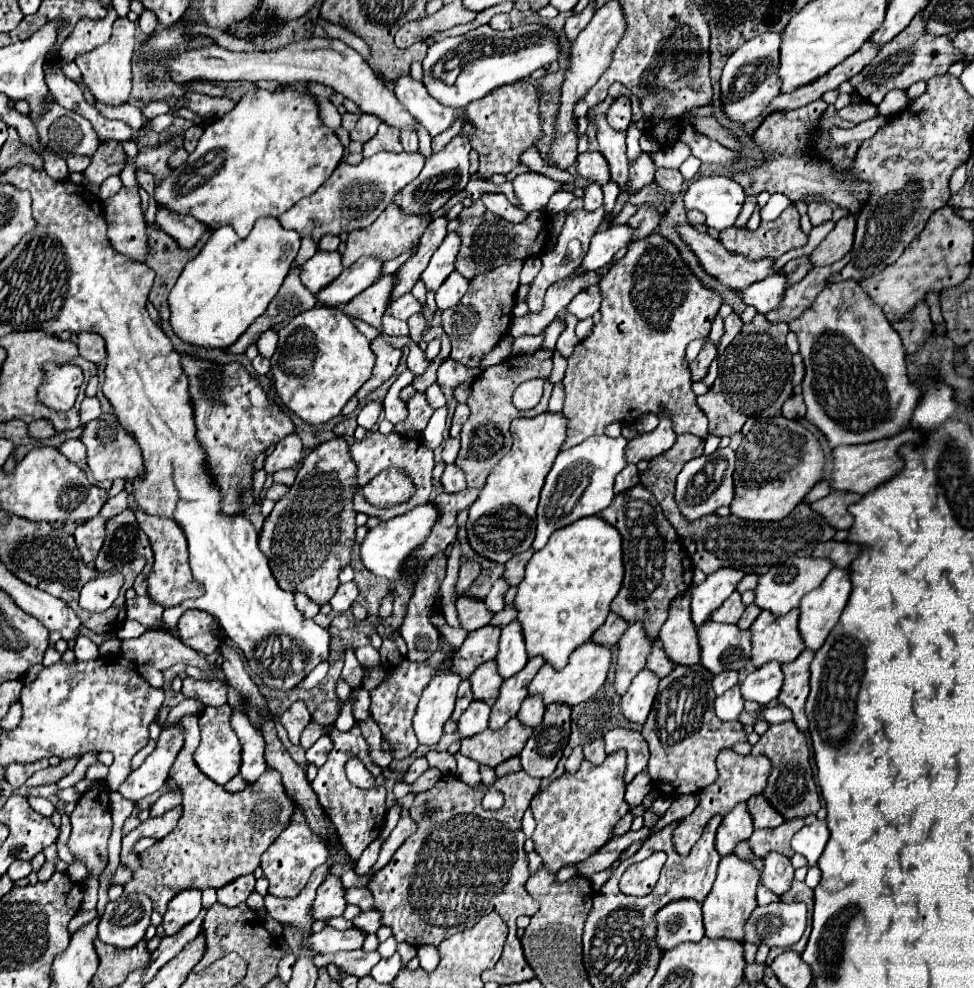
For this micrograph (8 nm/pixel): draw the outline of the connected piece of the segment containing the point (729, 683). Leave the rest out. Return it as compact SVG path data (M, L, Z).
M724 670L720 674L714 676L714 692L720 696L724 694L728 688L732 688L738 682L738 674L732 670Z

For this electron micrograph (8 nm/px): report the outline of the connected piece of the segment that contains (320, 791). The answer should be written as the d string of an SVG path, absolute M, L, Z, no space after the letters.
M358 722L348 732L340 732L338 728L334 728L328 736L330 736L334 748L328 752L328 758L326 758L324 766L318 768L318 774L316 774L316 778L312 780L310 786L314 788L322 808L326 810L330 820L334 822L334 826L338 830L338 836L340 836L340 842L346 848L346 852L352 858L360 858L360 854L366 850L366 846L382 834L384 818L386 818L386 804L384 804L386 802L386 790L384 790L384 786L376 786L376 788L368 788L368 790L352 786L346 778L344 764L346 764L346 758L356 754L356 756L362 758L362 762L366 764L366 768L370 772L378 774L378 772L382 772L382 768L372 762L368 742L364 740Z

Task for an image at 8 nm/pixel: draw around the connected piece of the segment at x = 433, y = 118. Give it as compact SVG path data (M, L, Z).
M402 76L396 80L396 98L400 104L420 120L420 124L430 132L430 136L438 136L444 128L450 128L458 118L454 108L442 106L436 102L422 82L414 80L412 76Z

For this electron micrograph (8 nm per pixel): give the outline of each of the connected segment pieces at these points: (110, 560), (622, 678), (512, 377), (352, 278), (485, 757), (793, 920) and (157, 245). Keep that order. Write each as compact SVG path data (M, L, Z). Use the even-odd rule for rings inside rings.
M126 508L116 518L106 522L106 540L94 560L94 566L104 574L122 562L132 562L138 556L146 558L146 568L136 576L134 590L136 594L146 594L146 576L152 566L152 550L148 536L136 520L134 510Z
M634 622L620 638L618 664L616 664L616 692L622 696L632 678L644 668L648 654L652 652L656 640L652 640L644 628L644 622Z
M537 350L532 354L522 354L522 356L510 356L504 362L486 368L476 382L472 384L472 394L468 398L470 406L470 418L462 428L462 448L456 458L456 466L460 466L466 474L466 482L470 488L482 488L488 474L492 472L492 466L500 462L504 454L512 448L512 438L510 438L510 422L520 416L536 416L548 408L548 400L552 394L552 382L550 382L550 372L552 372L553 353L546 350ZM532 378L542 378L544 380L544 396L538 402L536 408L522 412L512 404L512 394L514 390Z
M360 258L360 262L354 262L334 282L330 282L320 292L316 292L314 294L316 302L326 304L326 306L344 306L344 304L348 304L354 296L358 296L374 280L378 280L380 266L382 266L380 260Z
M516 716L506 722L500 730L486 728L480 734L464 738L460 742L460 752L478 764L496 766L506 758L518 756L524 748L524 742L532 736L532 728L524 726Z
M772 902L756 906L744 924L744 942L788 948L796 944L806 928L806 906Z
M162 228L148 230L148 240L150 240L150 246L152 246L152 258L148 258L146 264L156 272L156 282L150 290L148 300L160 310L162 320L170 318L168 294L170 294L172 286L176 284L178 274L184 270L188 260L192 260L202 250L202 246L206 244L210 234L212 234L212 228L206 228L202 238L198 240L198 244L190 250L184 250Z

